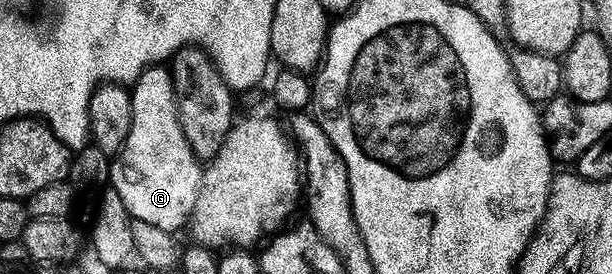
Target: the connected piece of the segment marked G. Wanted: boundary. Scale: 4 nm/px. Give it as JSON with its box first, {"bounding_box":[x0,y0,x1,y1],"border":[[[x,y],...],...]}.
{"bounding_box":[108,65,203,231],"border":[[[164,65],[151,66],[132,83],[131,93],[131,132],[127,132],[125,147],[112,159],[108,181],[112,190],[119,192],[130,218],[155,224],[155,228],[180,231],[180,226],[193,217],[203,166],[183,136],[172,73]]]}

